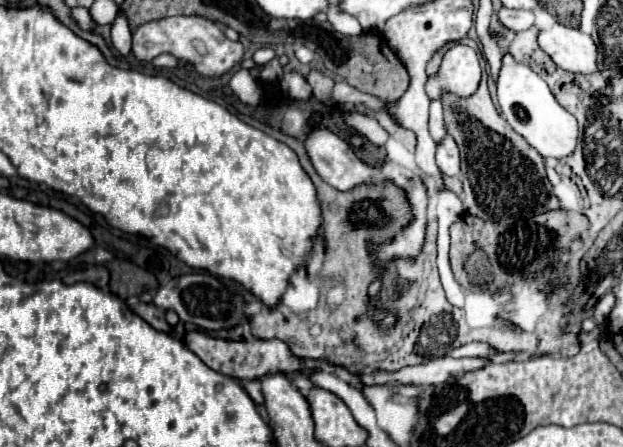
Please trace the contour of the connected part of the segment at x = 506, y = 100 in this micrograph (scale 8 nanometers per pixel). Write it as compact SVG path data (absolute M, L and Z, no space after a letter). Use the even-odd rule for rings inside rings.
M510 55L502 57L502 71L500 71L500 77L498 77L498 101L500 101L502 117L542 157L556 161L556 159L572 155L572 151L576 147L576 139L578 139L576 119L554 99L546 81L538 73L534 73L528 65L516 63ZM518 109L526 111L526 121L522 121L518 117Z

